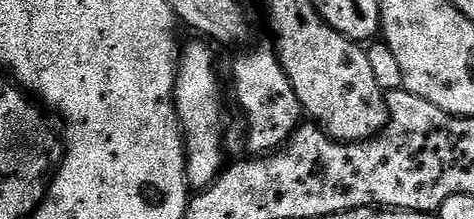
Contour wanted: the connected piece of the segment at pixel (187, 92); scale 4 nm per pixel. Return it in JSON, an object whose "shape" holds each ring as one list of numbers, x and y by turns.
{"shape":[[202,40,182,46,179,72,175,75,175,110,183,128,183,143,187,147,187,183,192,190,206,189,219,178,223,161,223,85,215,70,212,46]]}

